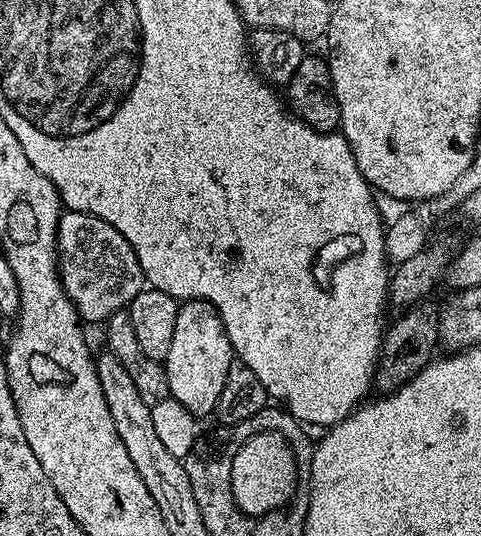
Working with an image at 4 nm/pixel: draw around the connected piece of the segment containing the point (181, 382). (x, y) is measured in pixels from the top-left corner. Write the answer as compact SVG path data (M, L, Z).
M187 299L176 313L176 330L172 346L164 360L170 398L180 401L184 409L199 417L213 412L220 401L224 381L228 381L228 369L236 362L228 333L220 321L220 313L208 301Z

